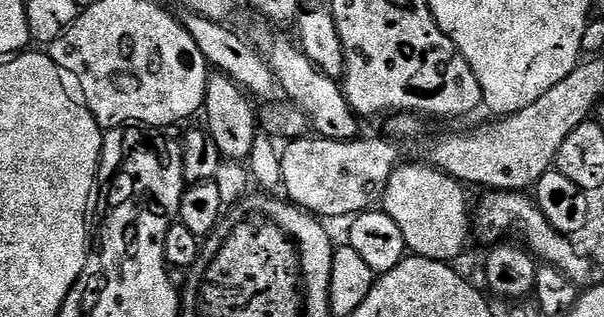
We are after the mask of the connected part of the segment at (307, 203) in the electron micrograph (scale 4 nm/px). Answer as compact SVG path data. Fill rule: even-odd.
M371 136L368 140L358 138L356 140L326 140L322 138L300 138L290 141L287 148L282 149L280 155L280 174L282 176L282 191L286 199L297 208L302 208L319 218L327 216L354 217L360 212L366 212L372 207L371 204L380 199L393 174L393 170L401 163L399 148L390 139L382 140L379 136Z

